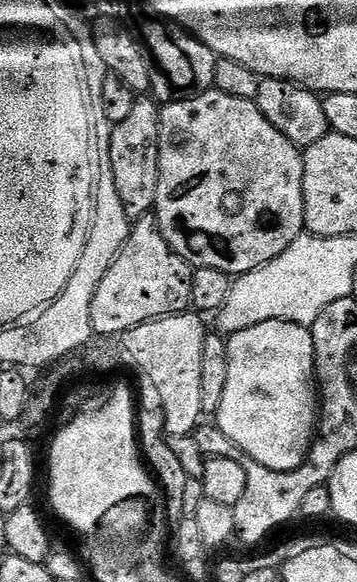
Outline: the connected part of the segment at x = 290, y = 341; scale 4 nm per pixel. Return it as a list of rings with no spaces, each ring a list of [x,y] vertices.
[[[261,321],[261,325],[253,325],[253,329],[241,329],[241,333],[233,333],[227,339],[229,349],[229,377],[225,377],[225,397],[221,397],[217,426],[225,433],[225,437],[233,445],[237,445],[253,461],[265,465],[274,471],[292,471],[297,469],[307,458],[311,450],[311,440],[317,434],[317,420],[321,415],[321,404],[317,394],[317,380],[315,377],[315,346],[310,330],[289,321]]]

